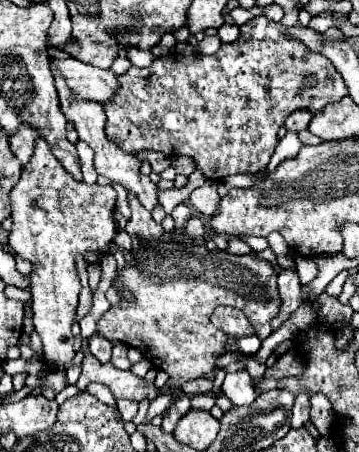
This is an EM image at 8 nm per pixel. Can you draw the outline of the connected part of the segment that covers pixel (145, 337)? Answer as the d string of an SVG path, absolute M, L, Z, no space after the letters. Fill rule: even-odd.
M159 244L159 246L141 246L135 252L133 264L125 266L125 272L115 278L113 286L117 290L127 288L133 292L135 302L129 304L121 300L119 306L113 306L97 324L97 330L107 340L123 340L125 344L141 350L141 354L151 360L157 368L169 374L169 382L161 388L163 394L171 394L179 398L181 384L189 380L197 380L201 376L211 376L215 370L215 362L219 354L235 342L229 334L215 330L209 322L213 310L221 304L235 306L245 312L245 316L253 322L255 334L259 340L265 340L271 334L271 320L279 314L281 296L277 288L277 274L271 262L255 258L255 254L235 256L229 252L209 252L205 246L191 246L191 244Z

